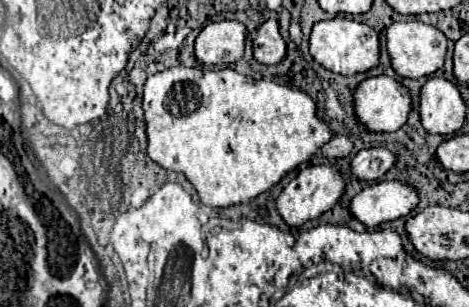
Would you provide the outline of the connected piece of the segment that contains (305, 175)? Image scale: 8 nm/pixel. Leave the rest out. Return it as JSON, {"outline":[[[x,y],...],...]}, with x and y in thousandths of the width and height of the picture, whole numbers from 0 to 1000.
{"outline":[[[665,537],[652,544],[648,557],[640,557],[593,635],[588,648],[588,681],[597,694],[597,707],[618,733],[618,739],[640,739],[644,726],[682,707],[687,694],[704,687],[716,655],[725,648],[733,622],[733,577],[725,570],[725,557],[708,537]]]}

